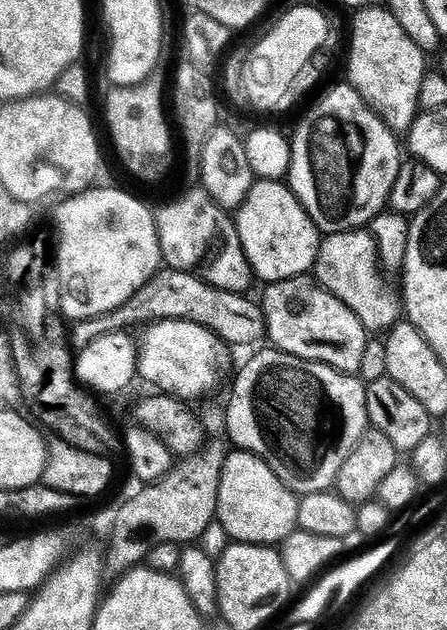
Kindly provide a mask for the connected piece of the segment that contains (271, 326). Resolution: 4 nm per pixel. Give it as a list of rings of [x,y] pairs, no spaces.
[[[310,277],[271,283],[265,290],[266,296],[260,299],[260,306],[266,317],[266,334],[269,342],[274,342],[271,343],[273,350],[282,351],[285,355],[302,359],[306,363],[323,363],[342,375],[357,376],[360,361],[364,358],[368,332],[360,317],[356,317],[356,313],[352,313],[348,305],[344,305],[331,291],[321,287]]]

